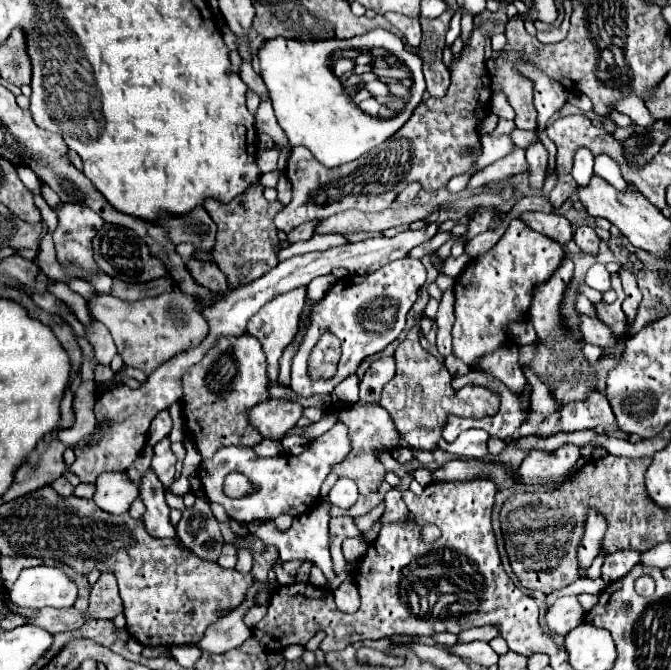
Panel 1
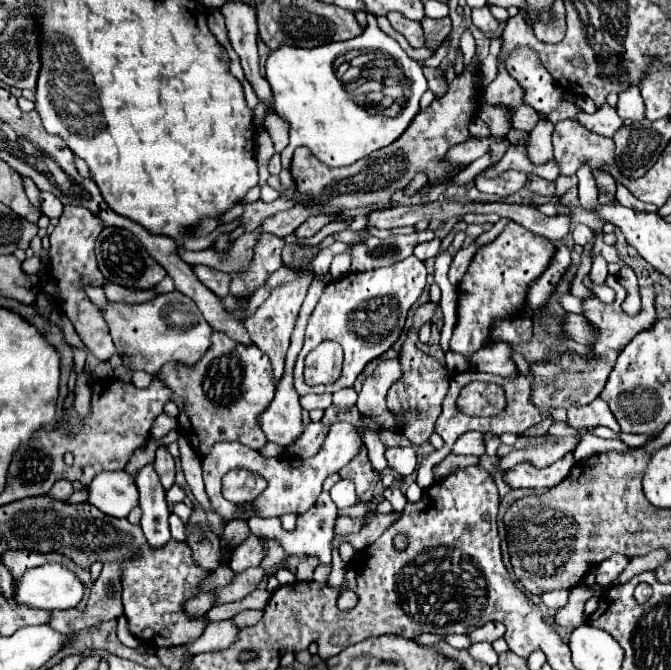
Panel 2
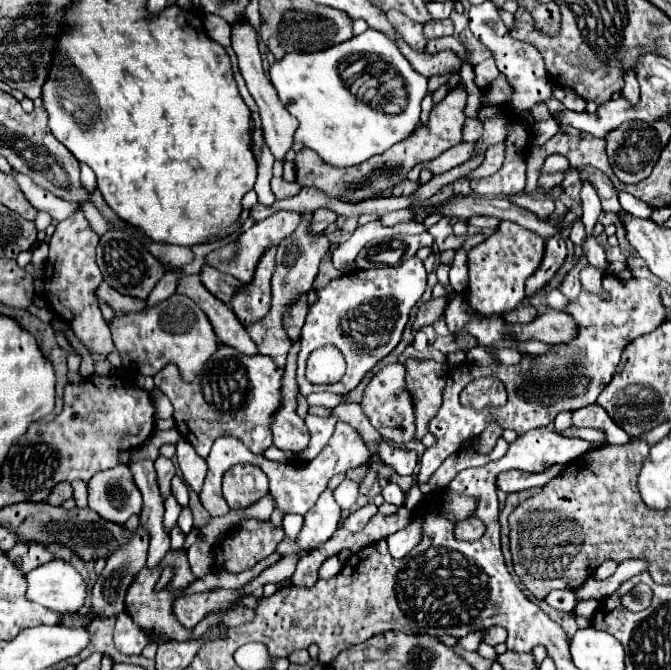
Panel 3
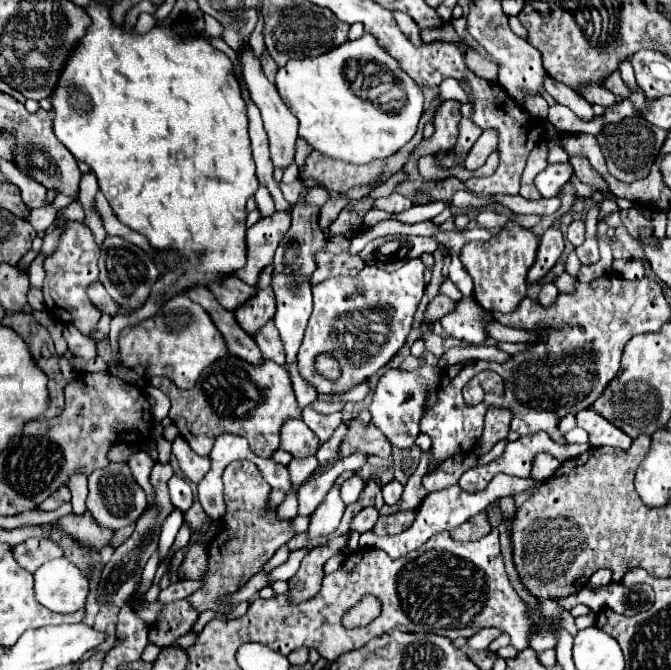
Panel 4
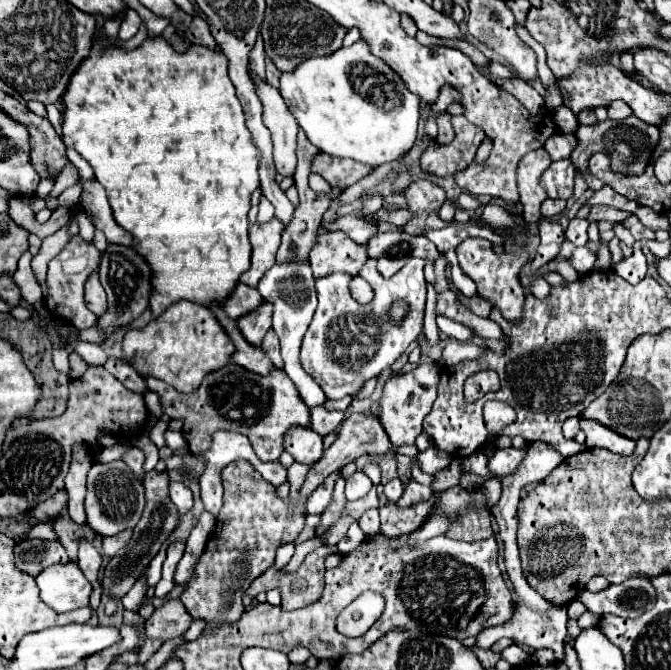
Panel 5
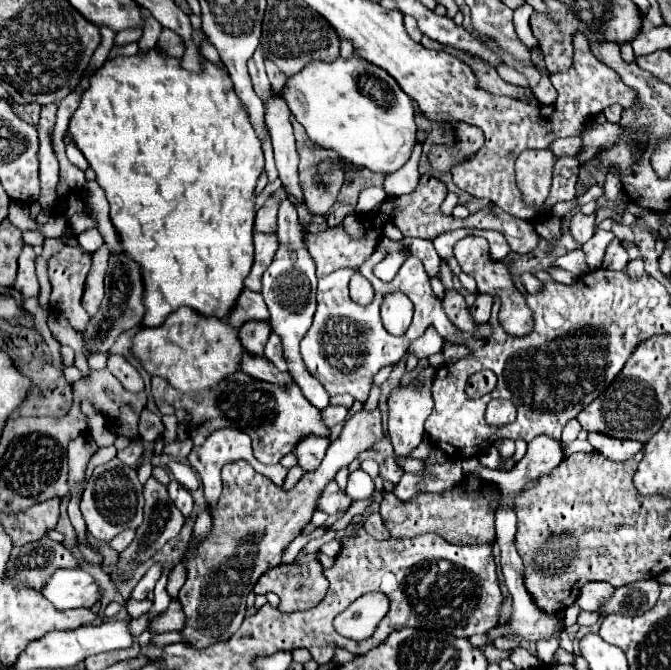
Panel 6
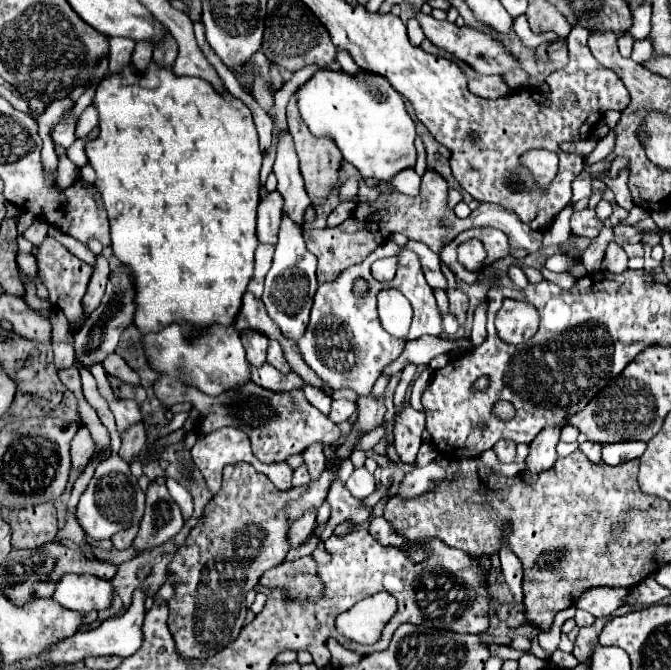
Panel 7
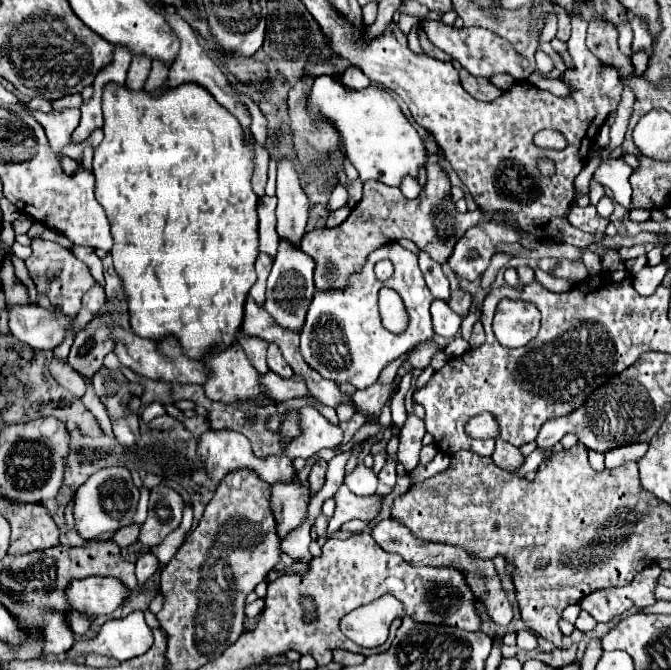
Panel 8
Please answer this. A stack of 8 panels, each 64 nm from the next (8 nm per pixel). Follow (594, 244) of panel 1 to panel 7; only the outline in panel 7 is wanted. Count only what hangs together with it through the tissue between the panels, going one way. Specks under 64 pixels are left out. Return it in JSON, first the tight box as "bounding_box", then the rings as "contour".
{"bounding_box":[570,210,602,238],"contour":[[[594,210],[574,212],[570,218],[570,226],[572,226],[572,234],[576,232],[576,236],[580,238],[596,238],[598,232],[602,230],[602,222],[596,218]]]}

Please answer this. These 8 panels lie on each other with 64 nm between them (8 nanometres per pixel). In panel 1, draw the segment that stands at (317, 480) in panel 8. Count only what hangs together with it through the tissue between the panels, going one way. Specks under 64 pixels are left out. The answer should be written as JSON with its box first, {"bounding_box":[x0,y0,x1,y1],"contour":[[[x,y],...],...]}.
{"bounding_box":[248,400,302,440],"contour":[[[264,400],[248,408],[248,422],[264,436],[280,440],[302,416],[302,406],[290,400]]]}

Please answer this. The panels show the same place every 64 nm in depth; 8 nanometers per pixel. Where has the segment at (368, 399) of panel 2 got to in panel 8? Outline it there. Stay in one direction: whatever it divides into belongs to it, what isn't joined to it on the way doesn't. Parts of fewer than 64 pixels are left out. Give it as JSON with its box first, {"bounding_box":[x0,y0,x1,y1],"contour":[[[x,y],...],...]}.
{"bounding_box":[398,414,426,472],"contour":[[[408,414],[404,426],[398,432],[398,438],[400,438],[398,460],[402,462],[406,472],[412,472],[418,466],[418,454],[422,448],[422,436],[424,434],[426,434],[424,420],[414,416],[414,414]]]}

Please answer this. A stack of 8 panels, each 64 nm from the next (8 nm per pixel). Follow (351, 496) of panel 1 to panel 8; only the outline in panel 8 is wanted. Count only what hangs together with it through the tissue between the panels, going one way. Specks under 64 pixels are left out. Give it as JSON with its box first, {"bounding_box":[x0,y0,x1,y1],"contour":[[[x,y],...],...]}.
{"bounding_box":[344,466,378,496],"contour":[[[356,466],[354,472],[346,476],[344,482],[356,496],[372,496],[376,494],[376,486],[378,486],[376,474],[366,466]]]}

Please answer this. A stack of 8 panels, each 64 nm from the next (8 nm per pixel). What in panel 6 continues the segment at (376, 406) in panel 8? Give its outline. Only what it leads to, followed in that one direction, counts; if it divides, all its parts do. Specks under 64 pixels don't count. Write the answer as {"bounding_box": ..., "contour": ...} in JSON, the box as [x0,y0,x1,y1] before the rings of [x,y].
{"bounding_box":[178,410,386,646],"contour":[[[360,410],[344,422],[340,436],[330,442],[322,464],[306,472],[298,484],[284,492],[268,478],[260,476],[248,462],[236,460],[222,468],[222,496],[214,510],[210,510],[214,526],[210,534],[198,544],[196,554],[186,552],[188,578],[180,588],[178,600],[186,614],[184,638],[190,644],[206,646],[216,640],[228,640],[246,612],[246,596],[252,592],[256,580],[270,568],[280,564],[282,550],[302,532],[316,510],[316,496],[324,490],[328,480],[336,476],[340,468],[346,468],[360,452],[374,448],[386,438],[380,410]]]}

